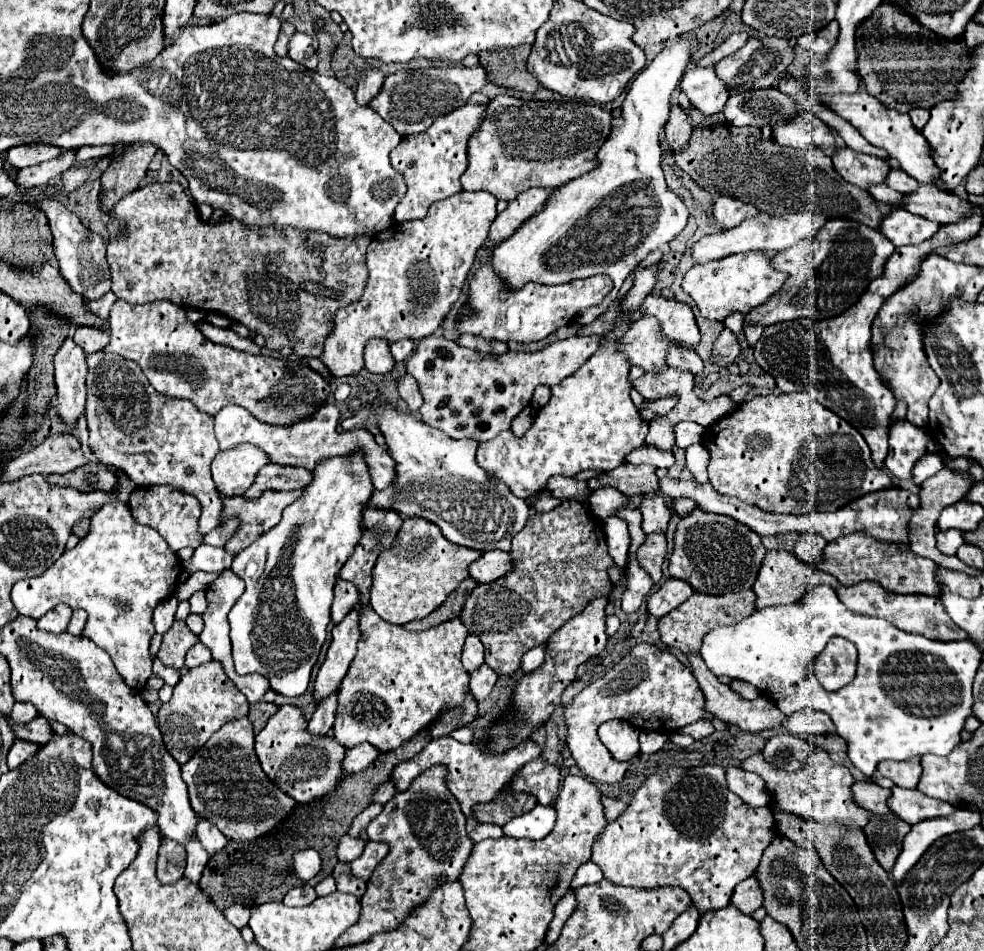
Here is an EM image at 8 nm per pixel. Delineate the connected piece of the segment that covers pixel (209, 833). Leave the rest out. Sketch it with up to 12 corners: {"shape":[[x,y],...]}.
{"shape":[[205,818],[195,834],[209,854],[217,854],[229,840]]}

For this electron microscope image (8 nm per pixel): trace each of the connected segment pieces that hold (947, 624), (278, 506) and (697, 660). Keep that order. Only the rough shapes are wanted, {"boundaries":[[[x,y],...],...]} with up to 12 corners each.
{"boundaries":[[[877,582],[837,586],[859,614],[951,642],[967,632],[937,596],[895,594]],[[269,490],[259,500],[221,496],[223,520],[235,516],[239,530],[225,550],[239,554],[259,534],[277,526],[281,512],[301,498]],[[689,654],[705,710],[747,732],[779,728],[785,714],[769,698],[745,700]]]}

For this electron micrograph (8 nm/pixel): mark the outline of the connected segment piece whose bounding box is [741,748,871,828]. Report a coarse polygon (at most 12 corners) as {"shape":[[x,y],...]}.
{"shape":[[821,748],[797,772],[761,754],[741,768],[767,782],[771,802],[821,824],[863,828],[853,776]]}

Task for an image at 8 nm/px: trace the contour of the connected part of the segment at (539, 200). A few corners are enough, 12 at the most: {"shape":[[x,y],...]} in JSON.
{"shape":[[531,188],[511,200],[487,236],[493,250],[547,204],[555,188]]}

